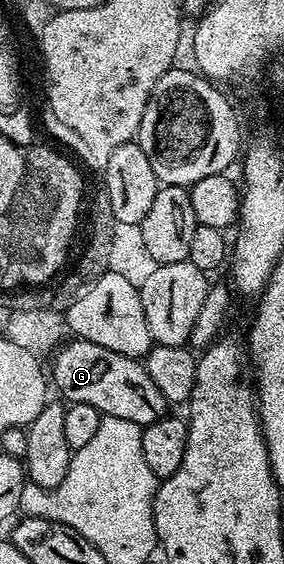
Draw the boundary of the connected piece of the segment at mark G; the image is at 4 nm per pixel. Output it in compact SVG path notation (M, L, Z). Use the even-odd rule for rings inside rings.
M80 338L70 340L71 342L66 341L56 349L53 372L51 371L52 385L57 386L62 394L60 397L66 403L90 404L93 408L97 408L104 417L116 416L121 420L133 420L133 424L141 427L153 424L159 418L168 417L169 403L165 400L165 396L161 396L161 388L157 388L157 384L153 384L146 365L140 359L122 356L120 353L102 348L99 344L93 344L92 341Z

